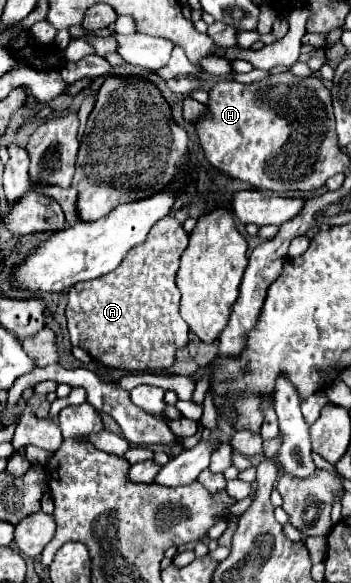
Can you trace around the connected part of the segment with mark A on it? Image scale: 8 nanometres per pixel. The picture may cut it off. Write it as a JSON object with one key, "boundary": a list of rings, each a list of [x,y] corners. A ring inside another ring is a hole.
{"boundary":[[[164,216],[150,230],[146,244],[132,248],[114,272],[72,286],[66,306],[72,346],[86,350],[96,362],[114,370],[146,372],[170,368],[176,352],[188,342],[186,322],[178,314],[180,292],[174,282],[186,246],[188,232],[176,218]],[[76,288],[88,290],[76,298]],[[134,288],[142,288],[142,294]]]}

